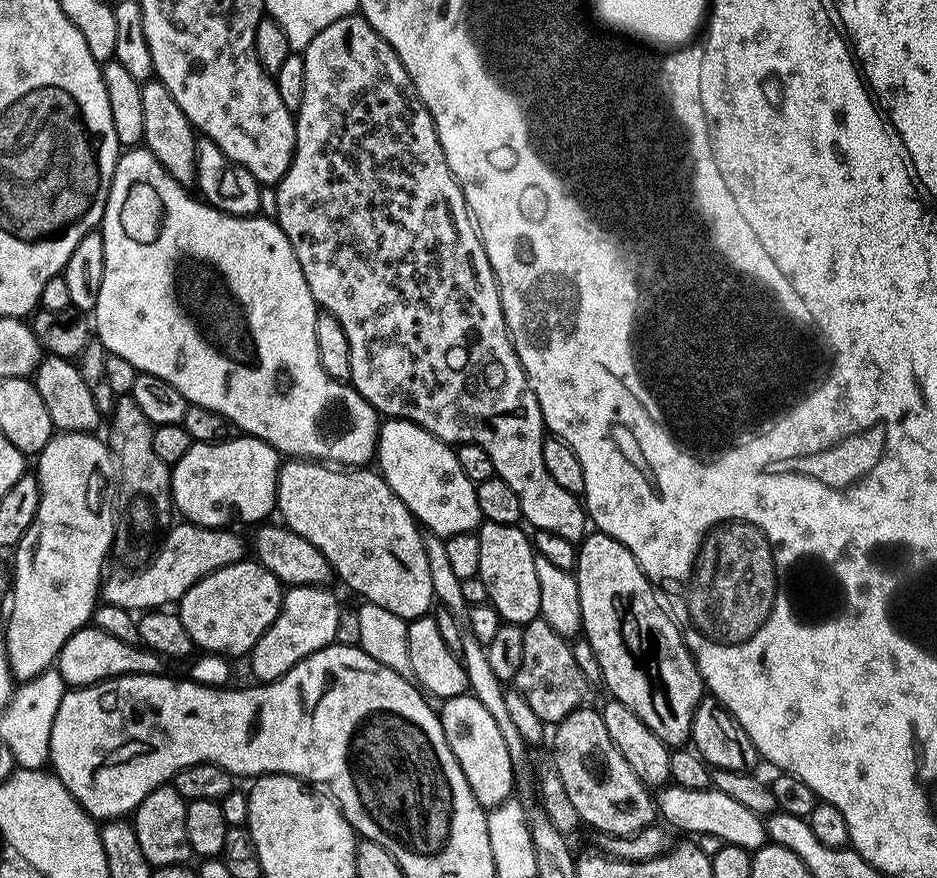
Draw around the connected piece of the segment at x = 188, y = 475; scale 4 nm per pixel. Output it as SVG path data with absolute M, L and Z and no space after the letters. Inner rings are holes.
M237 434L233 440L223 440L220 444L193 443L182 458L172 468L172 502L185 521L200 524L204 528L223 528L231 525L231 520L241 520L244 524L259 525L273 515L276 506L276 483L282 463L281 453L262 442L256 436Z

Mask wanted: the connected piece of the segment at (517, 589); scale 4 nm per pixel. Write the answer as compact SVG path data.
M498 522L481 523L478 529L480 552L478 570L486 586L488 603L505 624L526 625L540 616L542 594L538 590L538 573L534 571L536 549L523 527Z

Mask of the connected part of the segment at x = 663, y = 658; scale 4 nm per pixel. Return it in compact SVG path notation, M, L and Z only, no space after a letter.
M599 530L579 541L574 575L578 582L578 602L582 606L582 636L594 646L594 654L598 654L598 666L602 666L604 675L603 687L608 687L618 702L630 706L630 710L634 710L634 714L638 714L638 718L642 718L642 722L646 722L664 744L687 745L696 708L706 696L704 679L679 624L672 619L652 581L622 542Z

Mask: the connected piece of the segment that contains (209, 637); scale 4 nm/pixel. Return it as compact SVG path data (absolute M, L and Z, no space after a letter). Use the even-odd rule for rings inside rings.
M245 558L236 564L222 566L222 570L214 570L206 574L178 602L178 615L182 618L182 626L186 626L186 634L190 634L193 645L201 653L215 654L225 658L232 656L247 657L252 651L252 647L266 634L266 630L278 618L278 610L284 601L285 585L281 584L279 578L270 574L255 559Z

